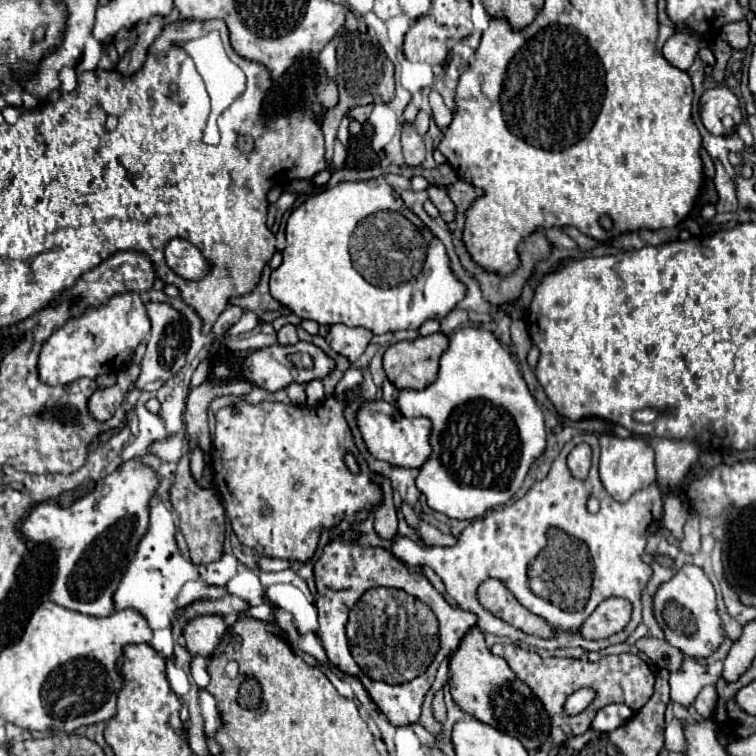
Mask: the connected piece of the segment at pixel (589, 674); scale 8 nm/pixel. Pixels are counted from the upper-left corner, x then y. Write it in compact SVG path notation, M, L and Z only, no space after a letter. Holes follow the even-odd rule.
M496 643L490 651L494 655L504 657L508 665L512 667L512 671L518 675L518 679L522 679L542 701L550 717L550 745L552 747L562 745L570 735L580 735L586 729L590 729L596 717L596 711L600 711L602 707L610 703L628 703L634 711L638 711L650 699L652 689L654 689L654 673L638 655L632 655L632 653L608 655L596 663L590 663L590 661L580 661L580 659L556 659L556 657L544 659L534 651L520 649L518 645L502 645L502 643ZM580 687L594 689L596 697L580 715L574 715L574 717L566 715L562 709L564 701L568 699L568 695L572 695Z

